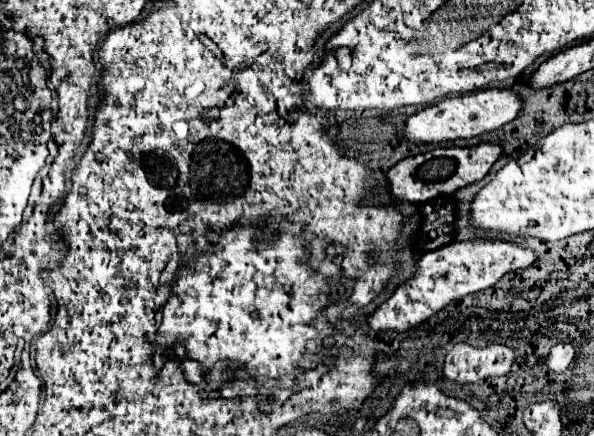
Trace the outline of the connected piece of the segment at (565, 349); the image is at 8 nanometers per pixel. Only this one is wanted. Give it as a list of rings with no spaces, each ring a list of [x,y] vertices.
[[[557,344],[551,348],[551,352],[547,356],[547,366],[559,368],[559,372],[563,372],[569,368],[573,358],[575,358],[575,348],[571,344]]]

